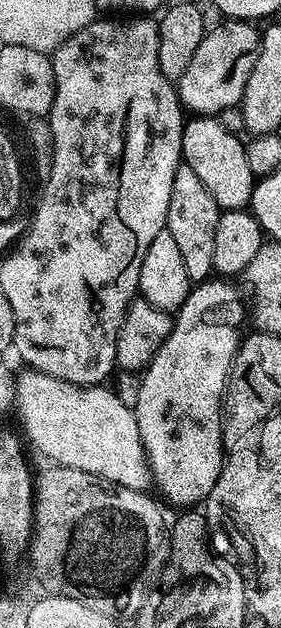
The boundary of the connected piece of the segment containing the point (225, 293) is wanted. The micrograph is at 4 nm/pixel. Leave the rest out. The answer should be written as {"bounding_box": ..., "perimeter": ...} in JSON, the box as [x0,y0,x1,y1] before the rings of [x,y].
{"bounding_box":[133,277,241,509],"perimeter":[[[212,277],[192,286],[187,300],[179,306],[174,316],[169,337],[142,372],[137,405],[133,408],[149,466],[157,476],[157,483],[163,486],[164,495],[179,509],[191,509],[199,505],[203,498],[206,500],[217,485],[217,477],[223,468],[223,405],[227,379],[231,376],[231,366],[239,352],[241,335],[235,332],[233,324],[218,323],[215,319],[207,319],[207,315],[234,301],[235,291],[227,283],[230,282]]]}

